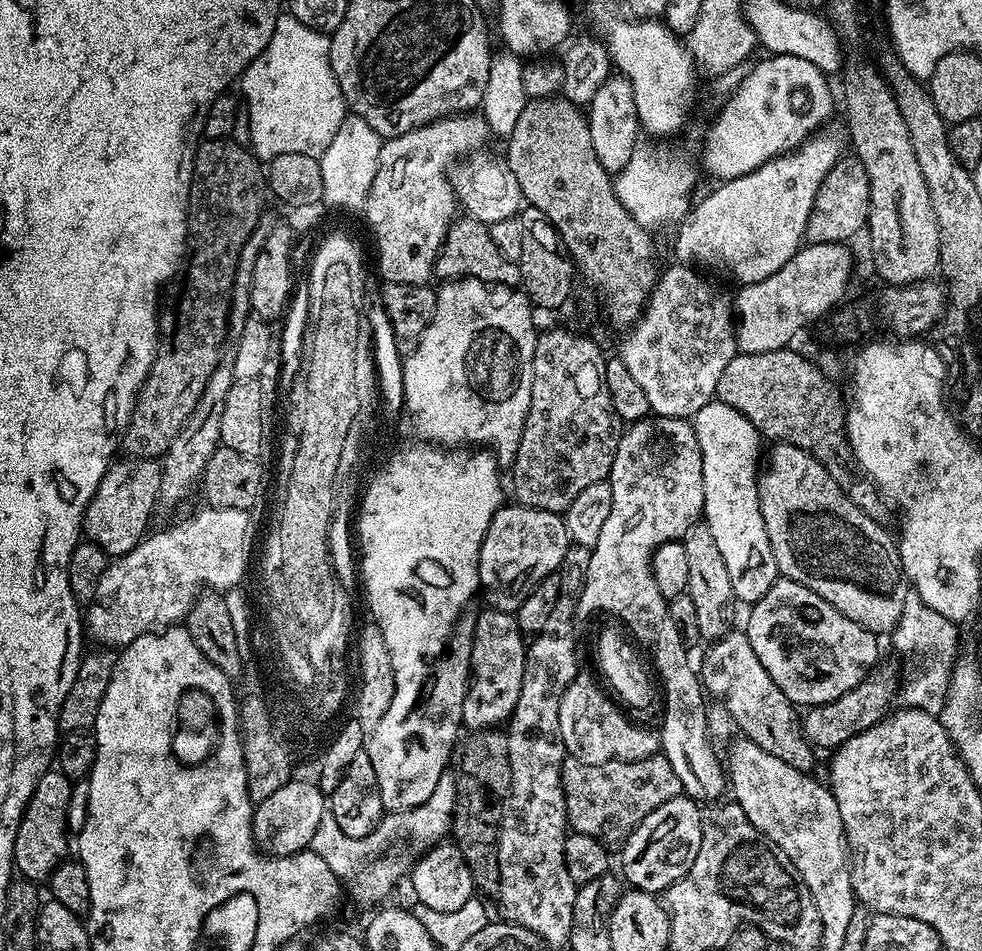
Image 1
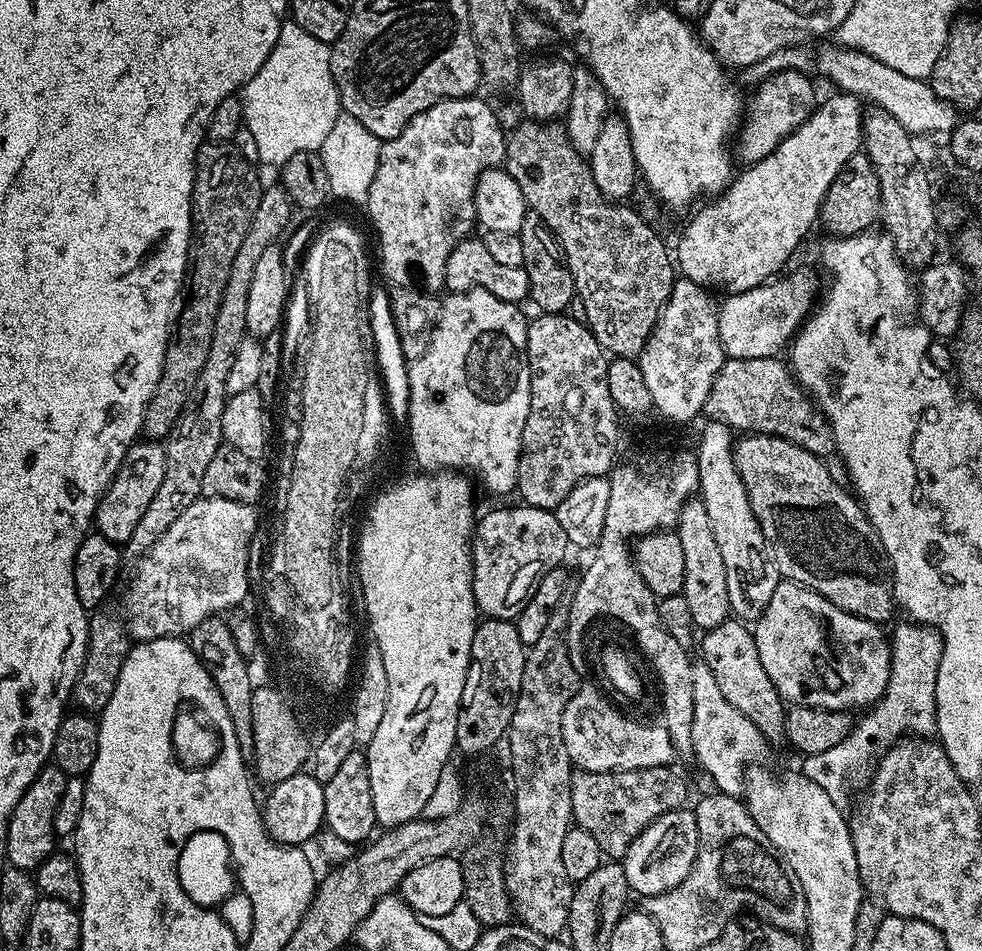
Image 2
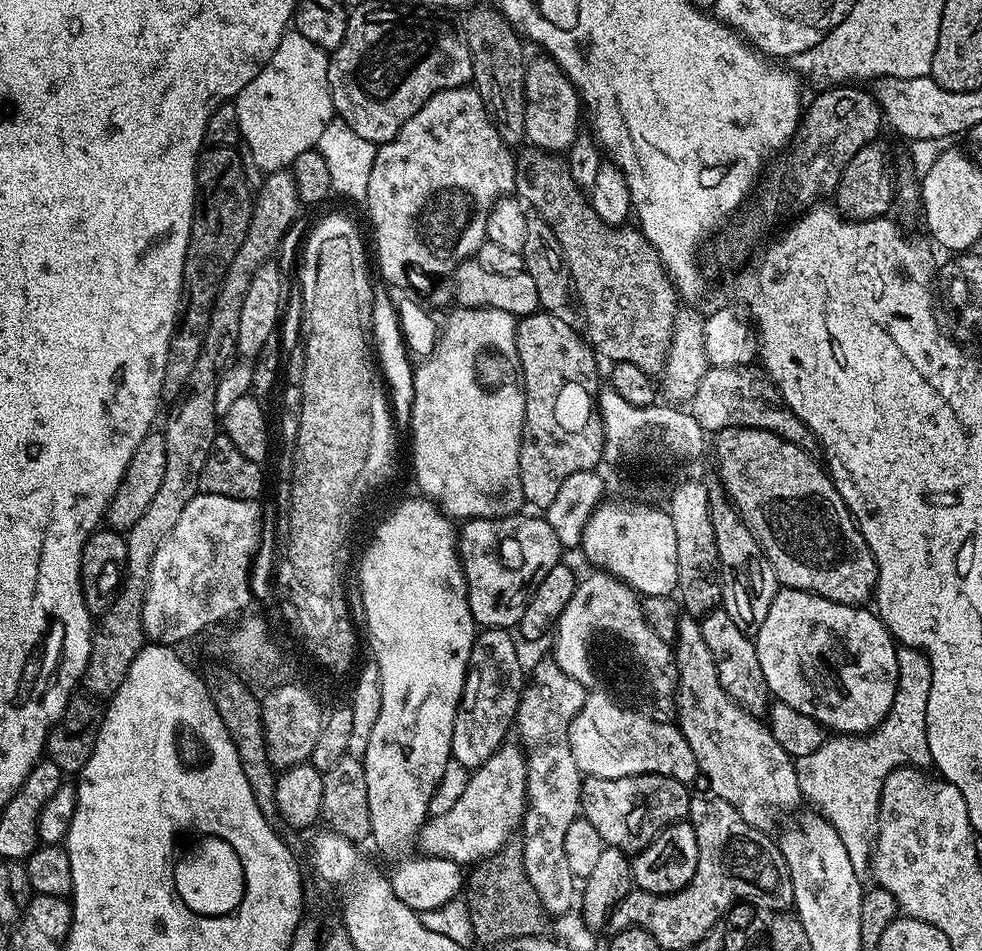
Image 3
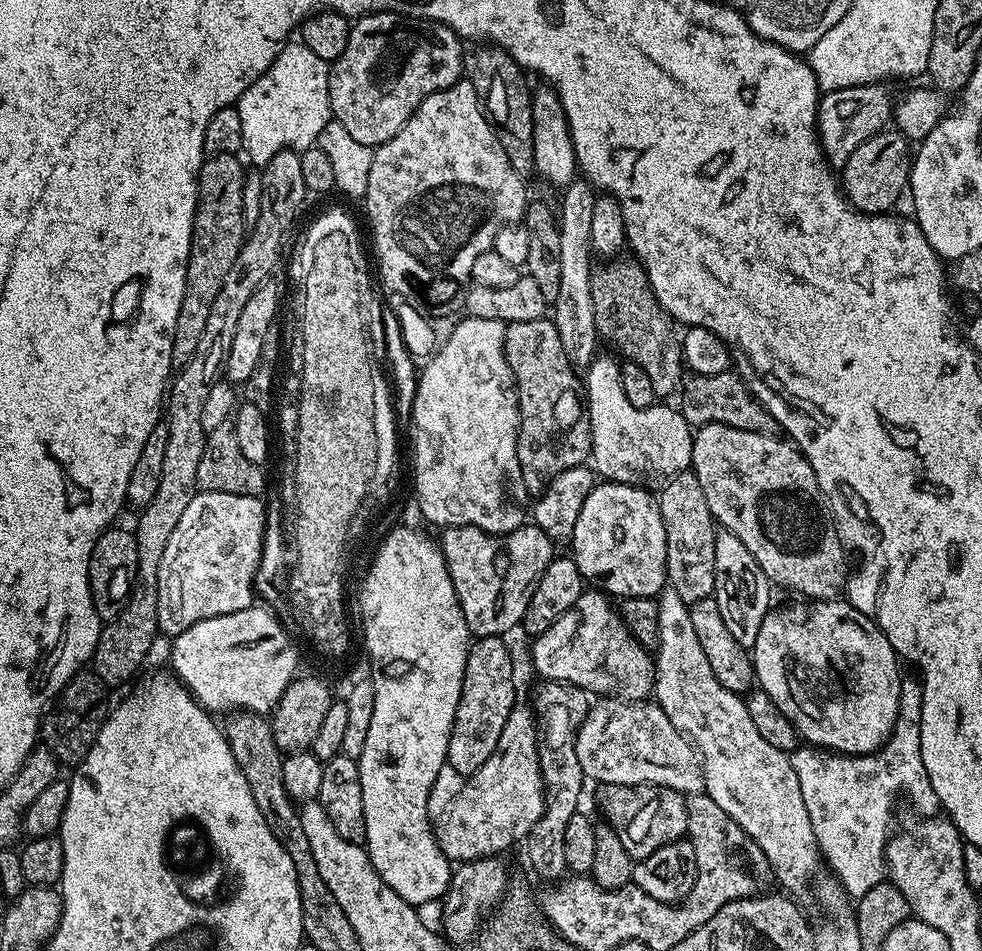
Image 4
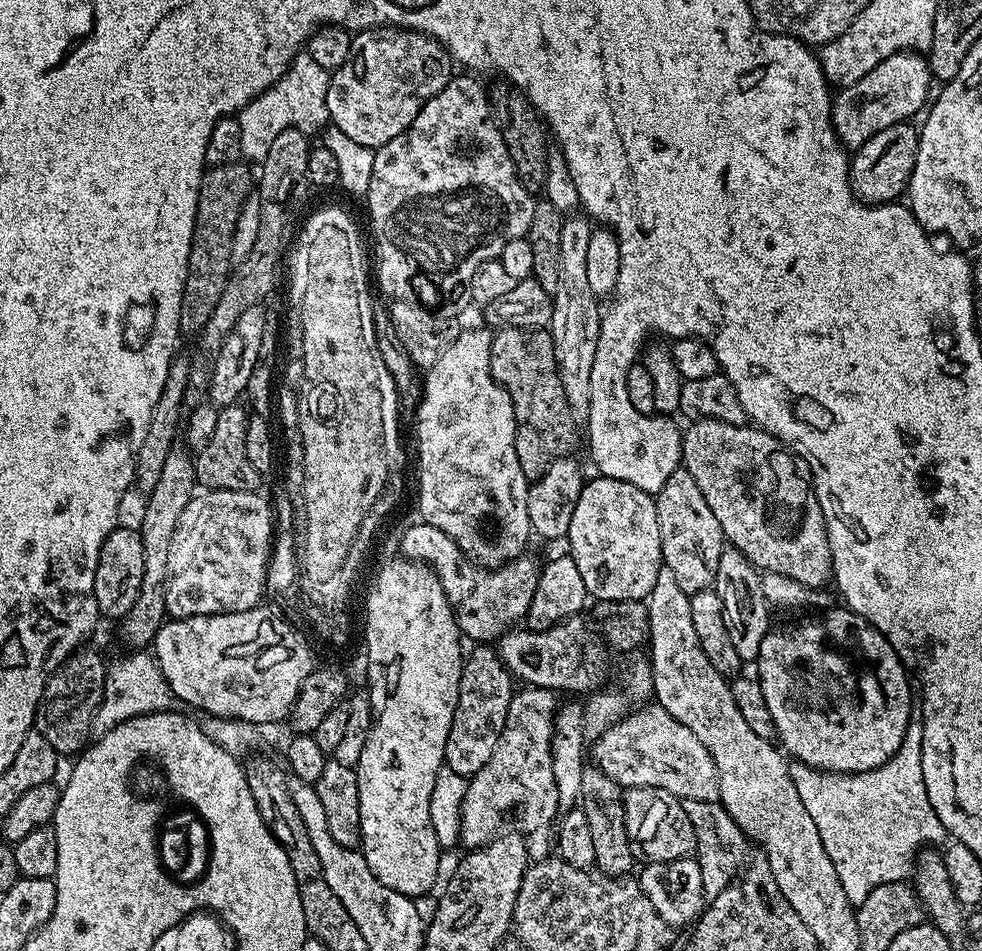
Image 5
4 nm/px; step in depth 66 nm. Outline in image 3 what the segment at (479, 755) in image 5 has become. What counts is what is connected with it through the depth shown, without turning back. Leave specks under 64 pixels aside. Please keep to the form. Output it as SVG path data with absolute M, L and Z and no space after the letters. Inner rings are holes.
M485 628L477 631L452 735L452 759L462 762L462 766L469 770L481 768L486 758L498 751L513 731L520 693L526 683L526 672L520 669L520 652L516 644L517 637L509 629Z

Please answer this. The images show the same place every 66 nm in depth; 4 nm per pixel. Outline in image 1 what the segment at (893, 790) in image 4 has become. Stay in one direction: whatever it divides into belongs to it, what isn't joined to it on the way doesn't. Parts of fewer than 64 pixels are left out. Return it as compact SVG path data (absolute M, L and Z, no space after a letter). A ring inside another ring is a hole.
M910 594L906 598L906 606L902 610L902 618L898 618L896 627L890 633L892 644L904 656L909 656L912 660L922 662L920 672L913 674L909 680L905 679L900 685L898 700L905 708L917 708L923 712L929 712L931 716L939 717L944 705L948 702L948 682L951 676L950 669L953 667L956 656L956 644L952 640L948 640L948 632L944 628L949 627L949 620L942 618L934 610L930 610L920 601L920 597Z

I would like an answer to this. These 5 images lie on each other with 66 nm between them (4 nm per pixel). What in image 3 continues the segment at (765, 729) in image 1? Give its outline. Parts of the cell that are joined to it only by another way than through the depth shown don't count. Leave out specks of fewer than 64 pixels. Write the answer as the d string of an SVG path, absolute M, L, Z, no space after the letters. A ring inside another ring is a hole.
M723 606L708 612L700 620L700 633L710 649L710 658L714 658L714 670L718 670L718 682L722 682L722 690L726 690L726 694L730 694L730 698L734 698L734 702L742 705L751 716L763 717L768 711L770 693L762 674L762 665L758 663L755 639L738 630L734 618L726 614Z

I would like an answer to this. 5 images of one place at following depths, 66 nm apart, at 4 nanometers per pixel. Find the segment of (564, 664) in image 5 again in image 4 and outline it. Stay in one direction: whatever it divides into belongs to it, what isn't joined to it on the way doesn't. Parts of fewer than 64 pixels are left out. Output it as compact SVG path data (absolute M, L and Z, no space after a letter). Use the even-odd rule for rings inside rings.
M585 590L578 602L574 602L574 606L570 606L554 626L550 626L550 630L531 641L532 664L540 678L578 686L589 694L607 693L604 692L608 688L605 668L609 678L625 692L625 697L651 697L656 682L653 653L628 633L619 611L608 603L609 597L603 591Z

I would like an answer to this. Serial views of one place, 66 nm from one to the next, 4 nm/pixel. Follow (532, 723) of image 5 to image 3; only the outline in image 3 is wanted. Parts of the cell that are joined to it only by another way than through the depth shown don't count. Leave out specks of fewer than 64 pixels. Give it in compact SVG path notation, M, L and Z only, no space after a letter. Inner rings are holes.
M505 742L500 745L498 751L490 754L481 768L475 769L469 775L466 782L466 790L446 814L429 816L420 827L418 833L419 851L426 856L452 860L461 866L471 866L481 860L487 860L489 856L495 856L505 847L504 844L512 836L512 831L519 829L524 822L524 810L528 807L528 791L526 790L526 762L524 750L516 742Z

